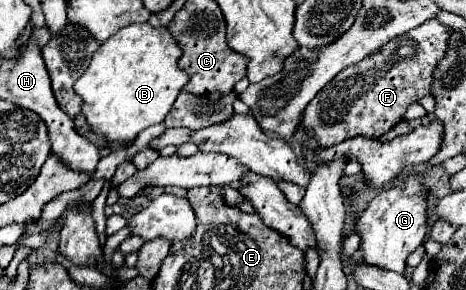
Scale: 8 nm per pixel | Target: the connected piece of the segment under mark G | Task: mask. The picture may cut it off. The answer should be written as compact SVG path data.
M406 177L404 185L380 191L370 205L364 209L356 223L356 233L360 235L360 261L364 265L376 265L386 271L406 273L406 259L424 243L426 237L426 209L428 203L424 199L426 187L418 177Z

